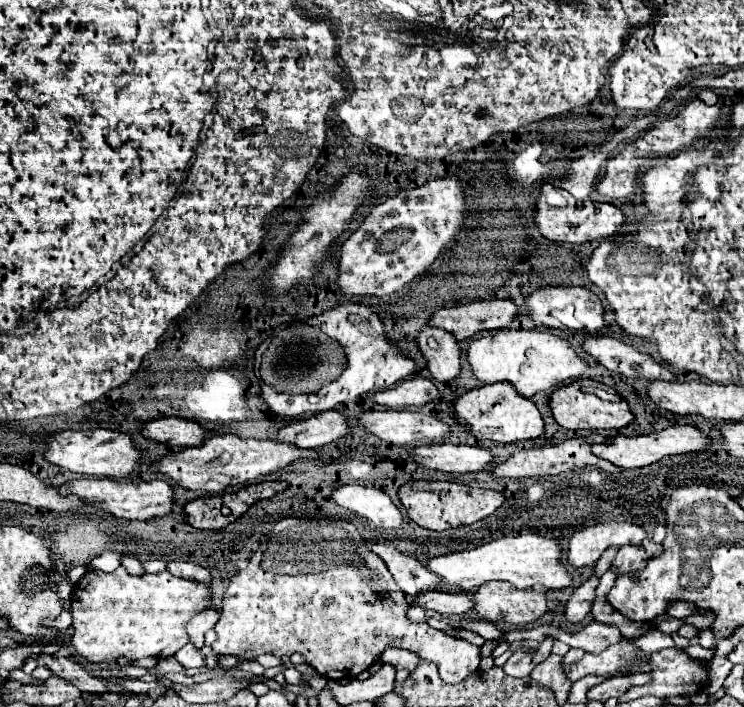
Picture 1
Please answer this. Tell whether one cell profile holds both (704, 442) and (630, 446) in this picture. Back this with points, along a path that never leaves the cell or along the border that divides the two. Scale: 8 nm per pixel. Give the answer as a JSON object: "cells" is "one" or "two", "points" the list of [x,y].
{"cells":"one","points":[[667,448]]}

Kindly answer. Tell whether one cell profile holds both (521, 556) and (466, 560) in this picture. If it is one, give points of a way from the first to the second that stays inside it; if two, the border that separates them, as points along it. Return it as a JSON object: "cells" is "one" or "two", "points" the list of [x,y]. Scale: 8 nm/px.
{"cells":"one","points":[[494,566]]}

